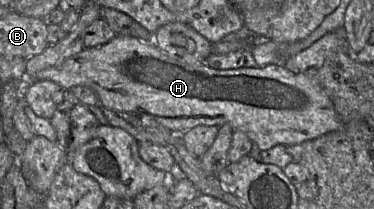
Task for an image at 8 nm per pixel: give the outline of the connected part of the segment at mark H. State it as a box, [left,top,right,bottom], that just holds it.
[35,35,343,150]

